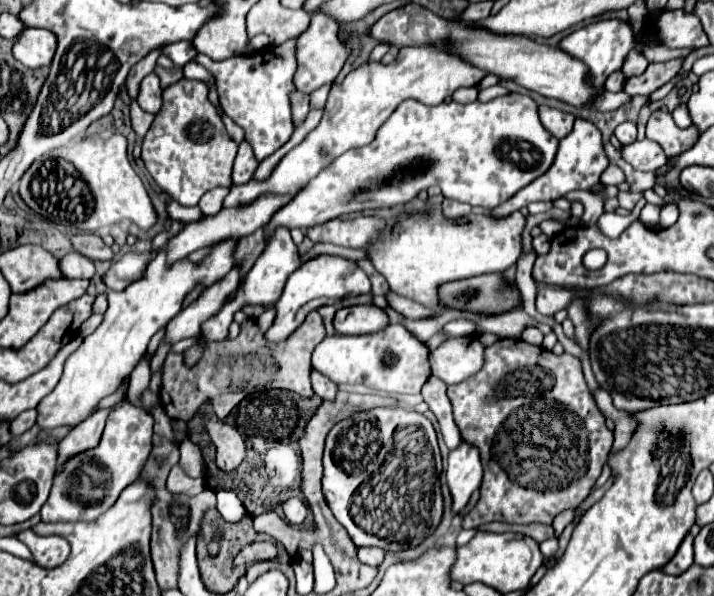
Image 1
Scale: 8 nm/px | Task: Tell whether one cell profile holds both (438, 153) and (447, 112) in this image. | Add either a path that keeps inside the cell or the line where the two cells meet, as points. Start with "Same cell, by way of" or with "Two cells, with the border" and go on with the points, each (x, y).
Same cell, by way of (439, 133)

